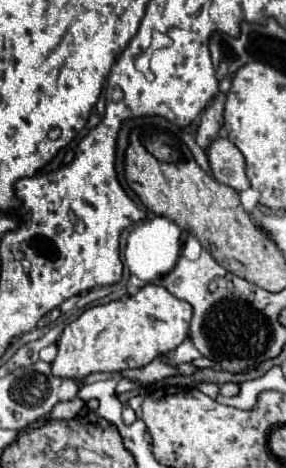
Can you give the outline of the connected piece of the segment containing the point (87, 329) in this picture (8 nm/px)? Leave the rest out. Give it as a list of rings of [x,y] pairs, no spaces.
[[[147,284],[135,296],[127,300],[115,300],[105,306],[95,306],[85,310],[75,322],[65,326],[59,342],[57,342],[57,358],[53,360],[53,374],[59,378],[85,378],[93,372],[121,372],[127,368],[143,368],[151,360],[175,350],[187,337],[189,322],[191,322],[193,308],[171,296],[163,286]]]

